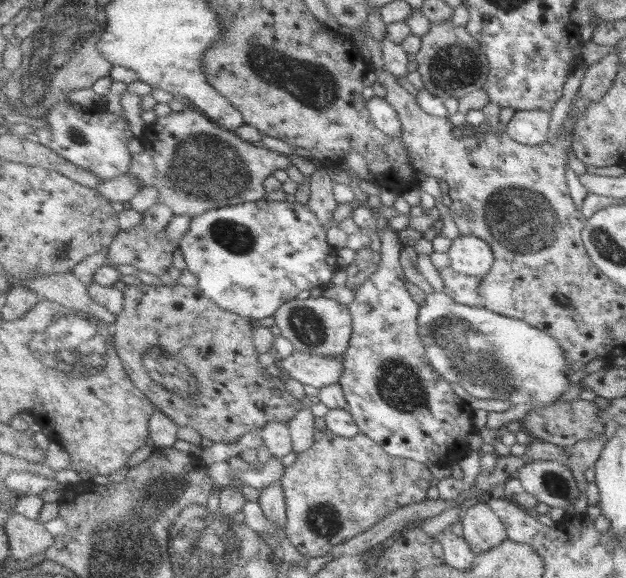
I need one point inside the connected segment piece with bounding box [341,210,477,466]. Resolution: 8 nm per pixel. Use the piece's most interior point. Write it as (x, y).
(397, 397)

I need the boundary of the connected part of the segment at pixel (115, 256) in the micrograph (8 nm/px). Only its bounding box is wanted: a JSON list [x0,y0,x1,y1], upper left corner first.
[106,224,180,276]

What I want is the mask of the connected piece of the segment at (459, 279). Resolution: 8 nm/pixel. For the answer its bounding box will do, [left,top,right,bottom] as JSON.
[439,265,484,306]

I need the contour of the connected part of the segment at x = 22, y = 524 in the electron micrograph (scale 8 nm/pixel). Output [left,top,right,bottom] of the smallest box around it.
[7,512,58,560]

